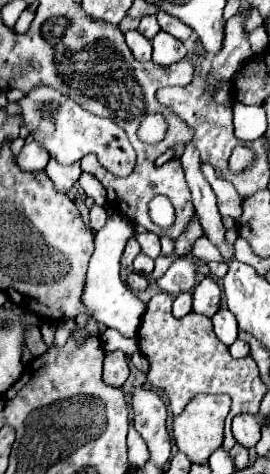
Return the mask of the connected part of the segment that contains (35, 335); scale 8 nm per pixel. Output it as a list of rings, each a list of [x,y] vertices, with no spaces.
[[[32,327],[26,330],[26,347],[34,358],[44,354],[48,347],[42,339],[40,328]]]

